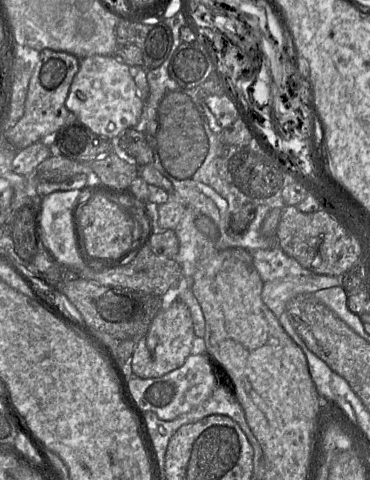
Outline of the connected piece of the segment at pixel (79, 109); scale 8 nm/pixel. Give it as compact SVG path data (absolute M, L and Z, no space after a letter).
M93 55L80 59L65 106L82 125L107 139L117 138L125 130L139 125L144 108L133 79L133 69L116 55Z

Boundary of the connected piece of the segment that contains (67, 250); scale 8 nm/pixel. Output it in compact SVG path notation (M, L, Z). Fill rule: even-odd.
M83 190L55 191L41 199L40 228L41 240L53 258L69 270L85 268L84 256L76 232L75 211Z

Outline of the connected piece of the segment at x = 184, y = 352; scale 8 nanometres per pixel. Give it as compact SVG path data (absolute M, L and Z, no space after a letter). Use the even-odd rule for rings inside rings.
M181 300L174 301L156 314L148 330L138 340L131 357L132 373L140 378L158 378L180 368L191 355L195 337L188 307Z

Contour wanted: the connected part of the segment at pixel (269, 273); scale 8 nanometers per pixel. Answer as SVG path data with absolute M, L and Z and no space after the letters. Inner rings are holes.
M280 247L249 250L253 265L263 282L315 274L304 268L297 260L286 254Z

